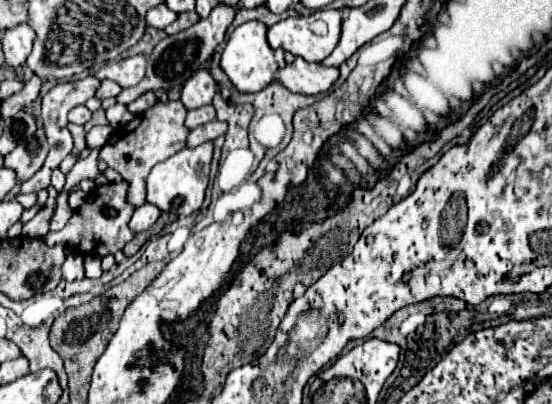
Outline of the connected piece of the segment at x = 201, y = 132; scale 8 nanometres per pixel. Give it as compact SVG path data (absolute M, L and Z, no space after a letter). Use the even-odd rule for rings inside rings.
M219 120L207 122L207 124L203 124L203 126L199 126L199 128L189 132L189 136L187 136L187 148L195 148L195 146L199 146L203 142L211 142L211 140L223 136L225 130L227 130L227 124L223 124Z

